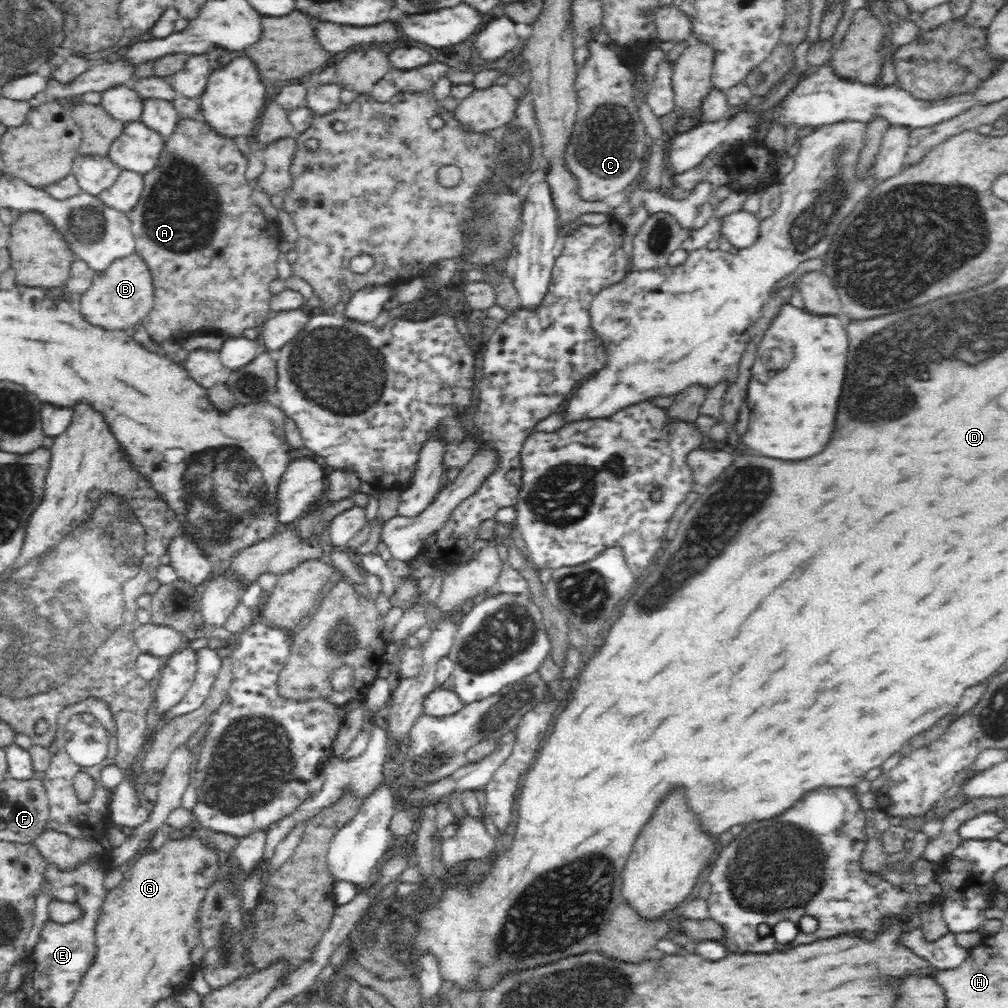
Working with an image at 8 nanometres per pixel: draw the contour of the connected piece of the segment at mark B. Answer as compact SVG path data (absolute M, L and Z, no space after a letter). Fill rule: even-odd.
M138 254L119 258L101 272L96 272L90 288L80 297L80 310L88 322L106 330L129 330L140 323L154 306L155 288L151 270Z

